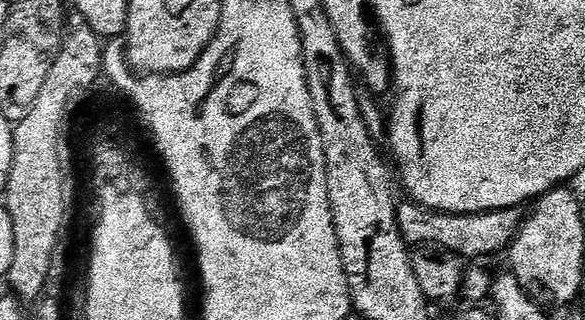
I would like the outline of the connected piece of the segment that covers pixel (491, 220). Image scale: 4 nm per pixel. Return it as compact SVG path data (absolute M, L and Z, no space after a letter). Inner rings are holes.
M406 200L406 203L398 206L398 231L407 246L437 248L448 254L456 254L463 260L486 260L482 258L490 258L501 250L502 253L509 251L523 221L522 206L489 210L483 214L439 214L413 200Z

